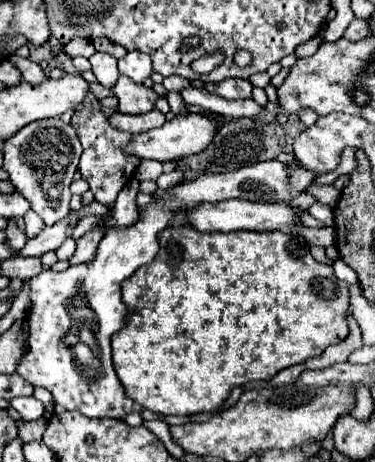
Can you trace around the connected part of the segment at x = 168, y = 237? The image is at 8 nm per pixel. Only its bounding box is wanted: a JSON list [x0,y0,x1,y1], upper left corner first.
[113,225,349,415]

